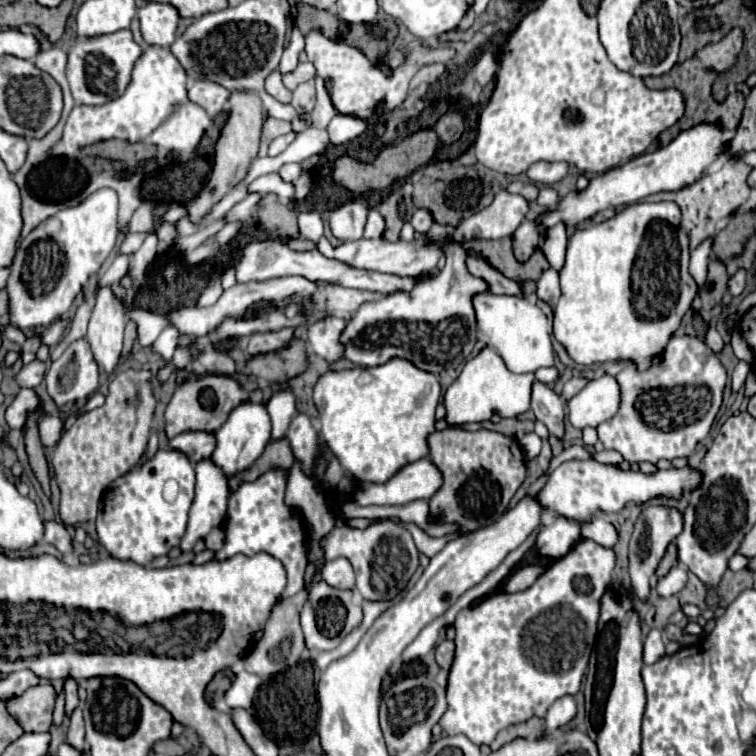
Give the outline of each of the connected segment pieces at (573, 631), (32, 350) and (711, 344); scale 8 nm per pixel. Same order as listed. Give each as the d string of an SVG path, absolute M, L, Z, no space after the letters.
M580 540L566 556L552 562L528 590L516 594L494 592L458 612L454 620L456 652L446 688L448 708L440 718L446 734L464 734L476 746L490 744L502 728L532 716L544 718L554 700L564 694L574 696L580 690L594 648L600 596L612 582L614 562L612 550L602 548L594 540Z
M36 334L30 336L30 338L26 338L26 342L24 342L24 346L22 346L22 364L24 364L24 366L36 360L36 350L38 350L40 344L42 344L42 342L40 342L40 338L38 338Z
M708 328L708 332L706 332L706 338L704 338L704 342L706 342L706 346L710 348L710 350L714 350L716 354L724 348L724 340L722 340L722 336L716 332L716 328Z

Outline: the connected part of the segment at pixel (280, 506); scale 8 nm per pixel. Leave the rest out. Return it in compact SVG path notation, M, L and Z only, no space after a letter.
M272 468L258 476L254 482L242 482L236 490L228 496L228 516L222 524L224 528L224 546L214 552L214 560L222 562L236 554L254 556L258 552L266 552L282 562L288 584L284 592L280 594L278 602L282 602L288 596L294 596L304 588L304 570L308 564L306 556L306 524L298 510L294 506L288 506L284 502L286 496L286 482L288 482L288 470L284 468Z

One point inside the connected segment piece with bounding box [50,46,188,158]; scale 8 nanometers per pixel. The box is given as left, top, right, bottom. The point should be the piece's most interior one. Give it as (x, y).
(158, 83)

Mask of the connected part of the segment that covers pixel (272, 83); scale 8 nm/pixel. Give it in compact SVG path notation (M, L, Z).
M274 70L265 81L265 89L268 94L272 95L280 102L291 102L292 94L282 83L282 74L280 70Z

